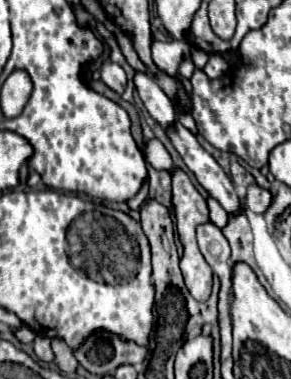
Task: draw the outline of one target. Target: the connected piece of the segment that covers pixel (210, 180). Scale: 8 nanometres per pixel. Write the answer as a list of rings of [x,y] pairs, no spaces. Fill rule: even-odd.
[[[179,121],[167,129],[167,135],[171,139],[171,143],[175,145],[177,153],[183,157],[185,165],[193,171],[193,175],[197,177],[199,185],[211,195],[215,197],[223,209],[231,215],[235,209],[241,207],[241,201],[237,197],[237,191],[233,187],[231,177],[219,167],[219,163],[199,145],[199,141],[195,139],[195,135],[183,127]]]

